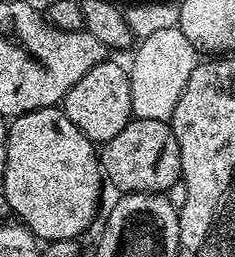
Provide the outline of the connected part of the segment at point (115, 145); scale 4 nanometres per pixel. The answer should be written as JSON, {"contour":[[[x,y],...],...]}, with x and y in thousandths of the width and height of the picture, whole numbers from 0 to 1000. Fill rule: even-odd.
{"contour":[[[562,455],[549,482],[532,482],[532,498],[515,498],[515,514],[498,514],[498,529],[481,529],[481,545],[434,556],[430,580],[417,588],[421,603],[421,642],[430,650],[434,673],[477,708],[481,720],[506,735],[502,751],[511,759],[528,755],[685,755],[723,743],[723,724],[766,704],[779,658],[770,654],[770,576],[753,560],[753,529],[736,529],[736,498],[728,494],[723,471],[689,475],[685,467],[600,467],[583,455]]]}

